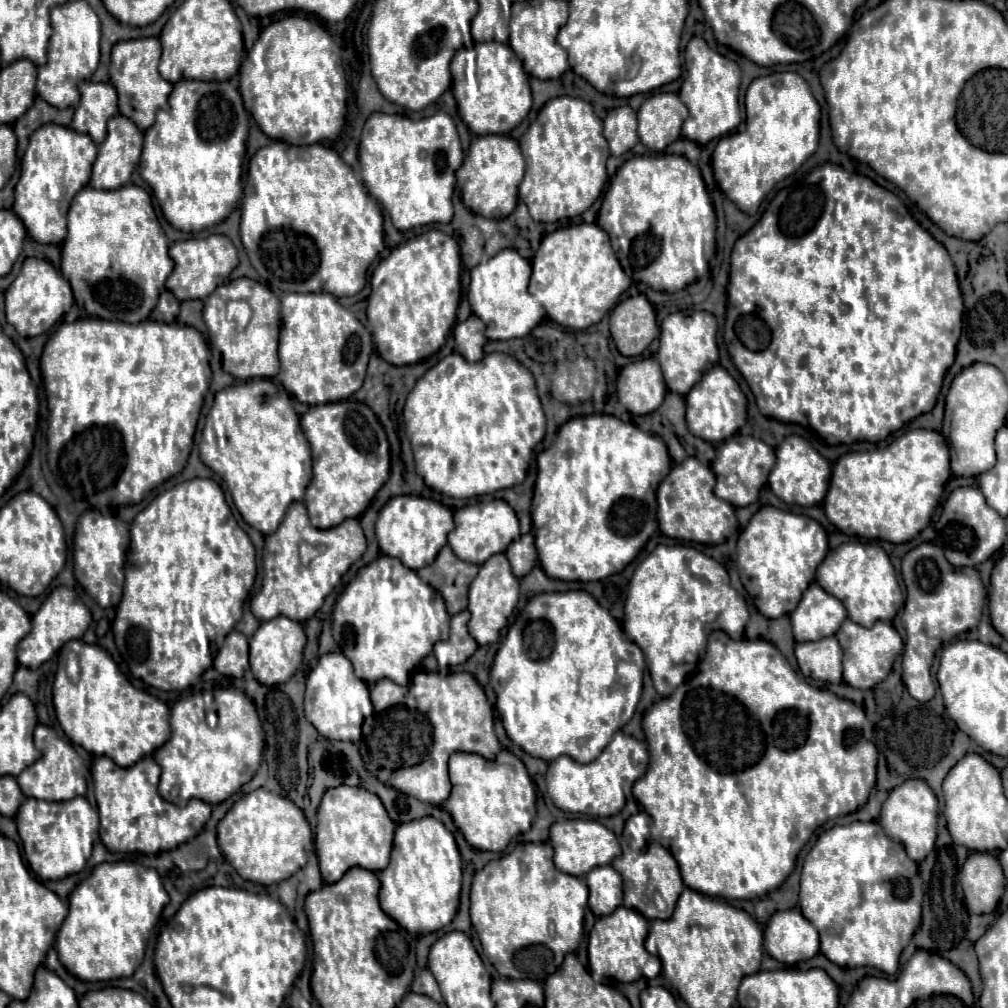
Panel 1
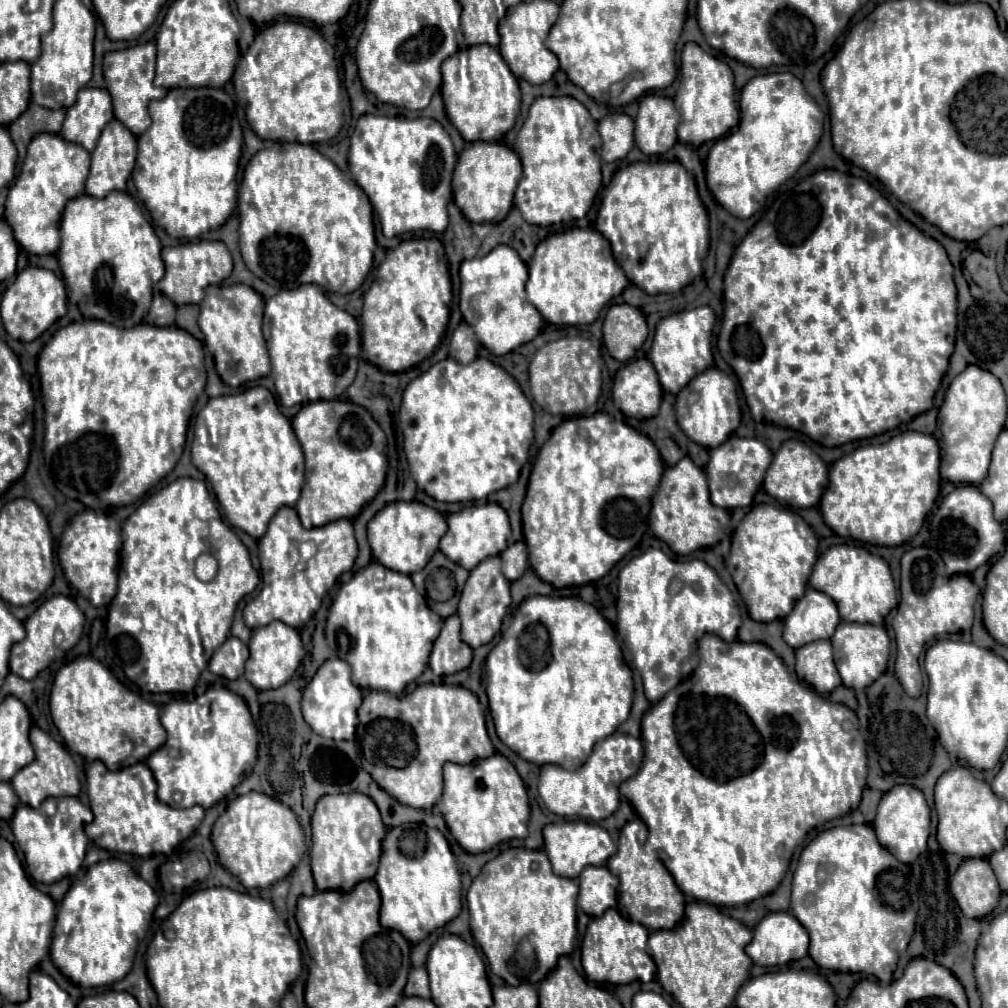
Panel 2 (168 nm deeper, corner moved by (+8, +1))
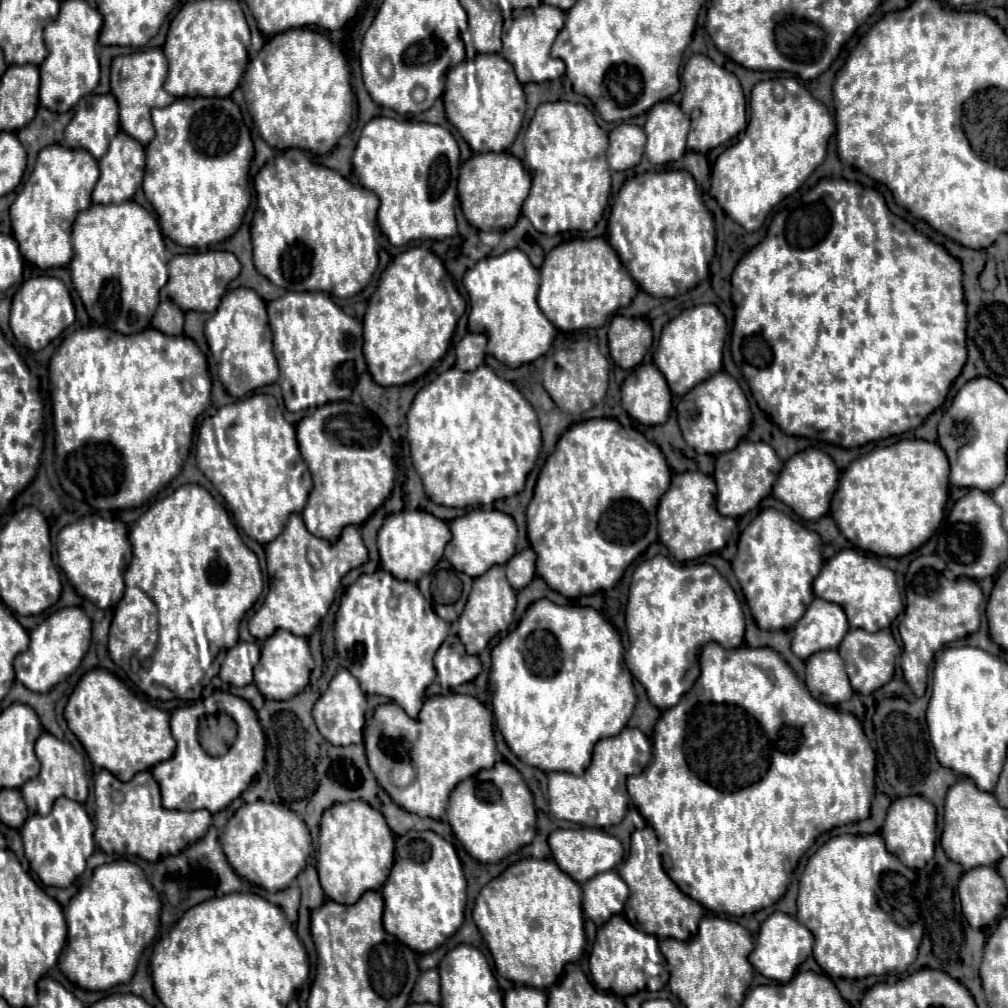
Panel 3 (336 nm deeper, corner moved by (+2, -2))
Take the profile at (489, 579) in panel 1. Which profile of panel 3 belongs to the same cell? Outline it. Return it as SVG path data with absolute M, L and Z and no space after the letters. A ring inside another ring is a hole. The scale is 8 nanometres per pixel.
M494 565L482 577L476 577L462 617L458 619L458 637L460 641L464 639L462 643L466 645L466 651L474 655L484 651L494 635L508 629L508 625L514 619L514 609L516 609L516 591L506 581L506 571L502 565Z

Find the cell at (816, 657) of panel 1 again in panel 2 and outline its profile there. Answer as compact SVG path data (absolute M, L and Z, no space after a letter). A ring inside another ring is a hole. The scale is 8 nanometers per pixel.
M830 640L810 642L808 646L796 650L796 674L820 696L828 696L834 688L838 688L842 682L834 666Z

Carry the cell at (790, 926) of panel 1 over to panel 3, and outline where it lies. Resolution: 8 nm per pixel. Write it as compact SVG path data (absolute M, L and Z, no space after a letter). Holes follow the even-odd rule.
M776 911L762 923L756 939L756 947L750 953L750 963L764 977L786 983L790 981L790 977L794 977L798 965L802 965L812 955L812 945L814 945L812 933L804 925L800 925L796 917Z

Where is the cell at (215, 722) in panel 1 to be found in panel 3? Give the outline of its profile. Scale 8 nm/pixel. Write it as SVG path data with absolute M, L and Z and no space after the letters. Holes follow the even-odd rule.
M216 690L211 696L203 699L203 705L196 703L190 707L174 709L171 713L170 727L176 739L176 753L168 761L162 761L156 767L152 767L152 775L162 791L162 805L166 809L208 809L210 813L218 813L230 801L240 797L240 793L248 789L264 767L266 738L258 723L258 717L248 701L232 693ZM204 707L205 715L222 712L234 719L234 723L238 725L238 741L232 745L232 749L236 749L238 745L238 753L224 753L220 757L212 757L202 749L202 745L198 743L198 721L204 715Z

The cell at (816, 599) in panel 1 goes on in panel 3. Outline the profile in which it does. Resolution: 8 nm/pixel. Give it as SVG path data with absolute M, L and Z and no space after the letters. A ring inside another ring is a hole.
M816 597L794 627L792 651L806 659L816 651L836 649L848 629L842 607Z

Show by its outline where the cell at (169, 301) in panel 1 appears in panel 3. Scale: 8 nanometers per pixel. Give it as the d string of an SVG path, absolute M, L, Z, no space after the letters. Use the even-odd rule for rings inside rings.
M162 301L152 319L152 327L166 335L182 335L184 313L174 305L174 301Z

